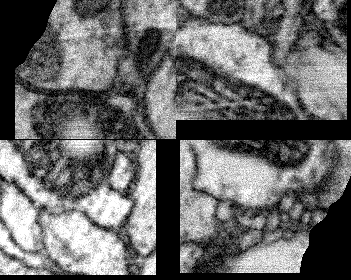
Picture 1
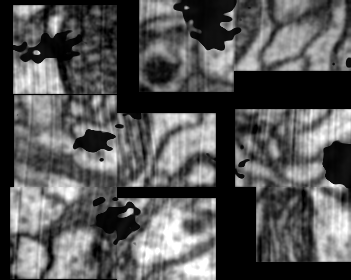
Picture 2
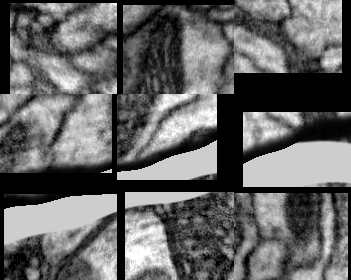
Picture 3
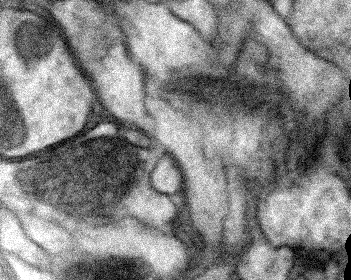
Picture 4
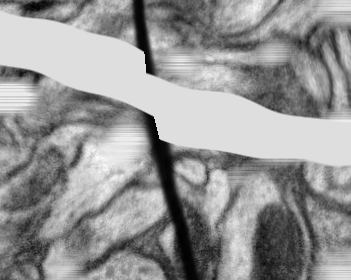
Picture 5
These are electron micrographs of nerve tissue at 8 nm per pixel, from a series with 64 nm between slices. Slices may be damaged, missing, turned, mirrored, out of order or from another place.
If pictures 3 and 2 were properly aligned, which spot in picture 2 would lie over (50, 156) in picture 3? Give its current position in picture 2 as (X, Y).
(181, 62)

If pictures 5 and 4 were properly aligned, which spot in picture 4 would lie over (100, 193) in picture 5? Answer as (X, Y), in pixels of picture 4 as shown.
(141, 39)

